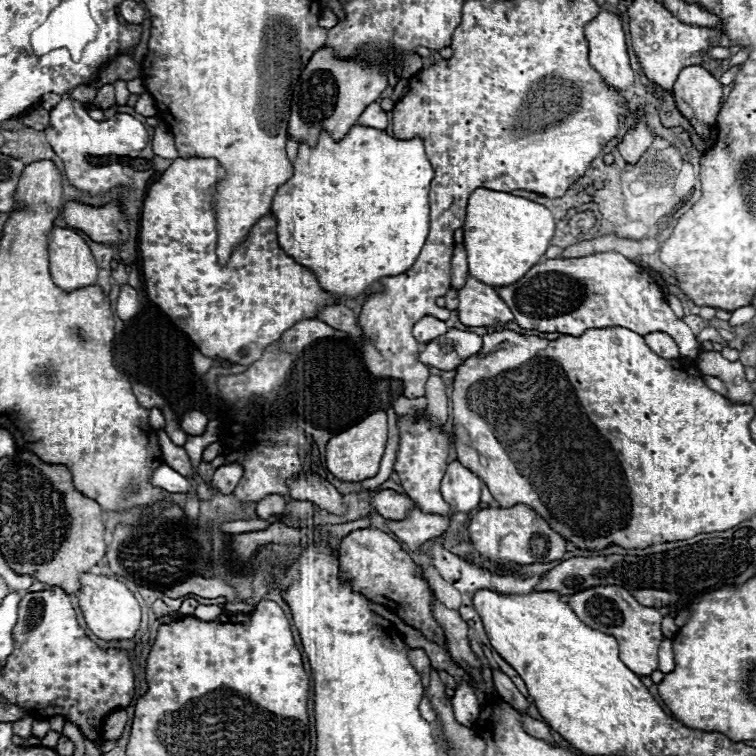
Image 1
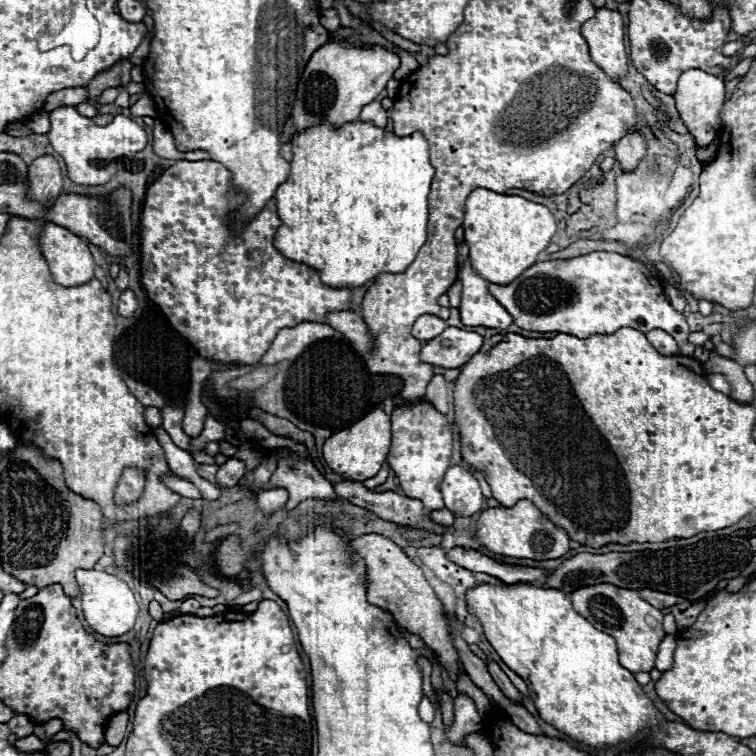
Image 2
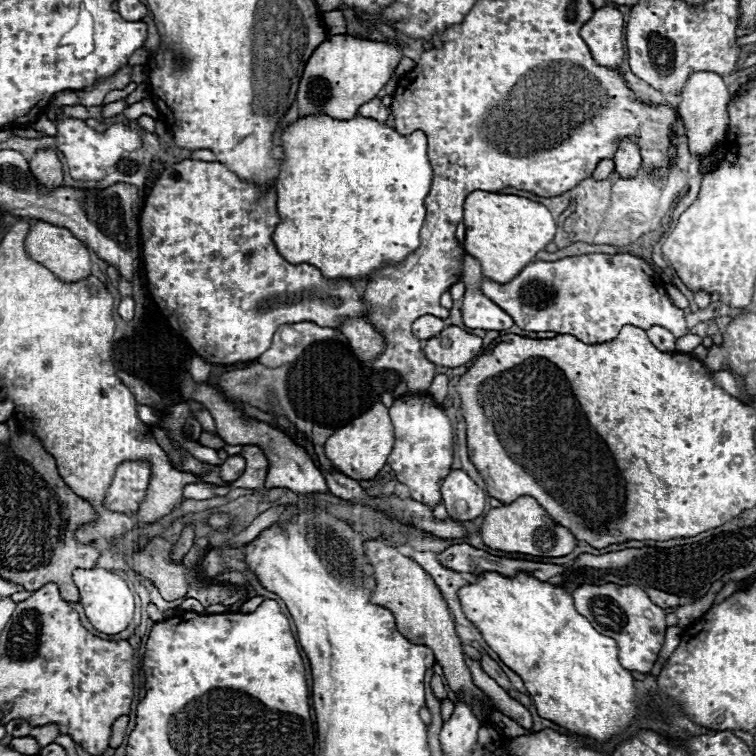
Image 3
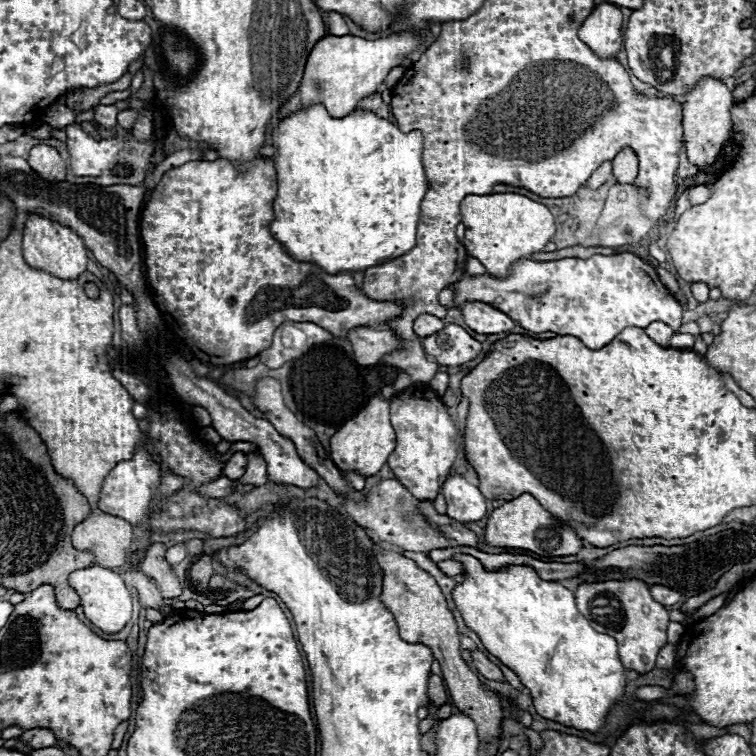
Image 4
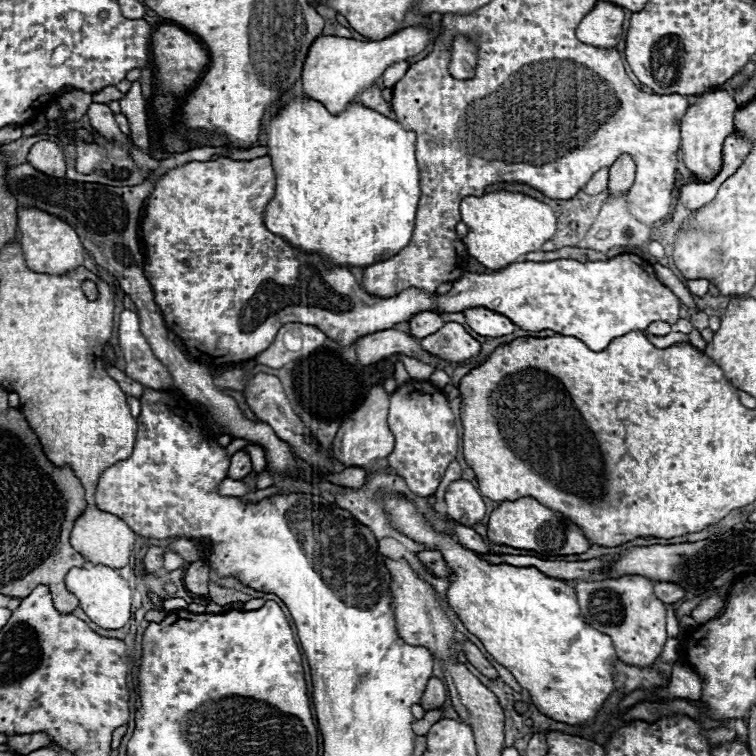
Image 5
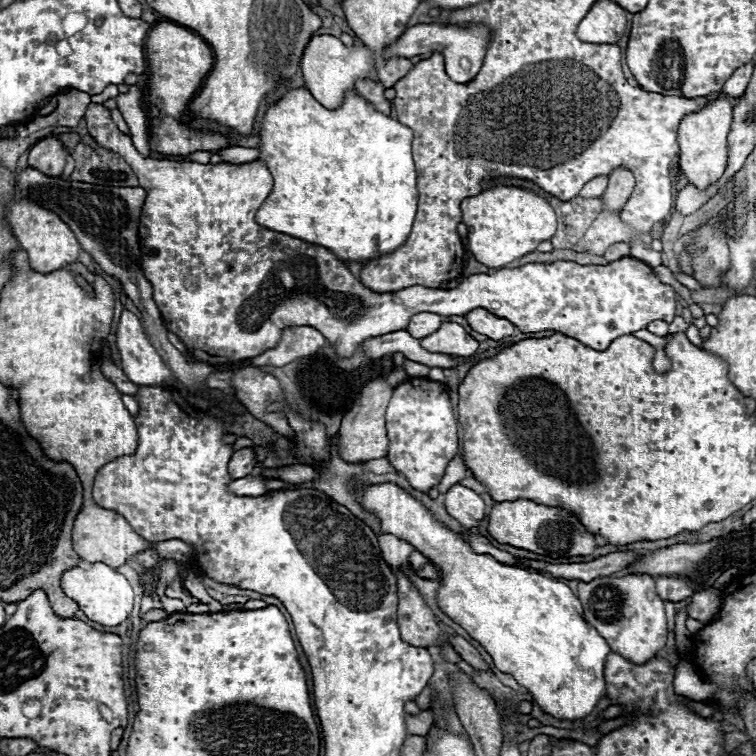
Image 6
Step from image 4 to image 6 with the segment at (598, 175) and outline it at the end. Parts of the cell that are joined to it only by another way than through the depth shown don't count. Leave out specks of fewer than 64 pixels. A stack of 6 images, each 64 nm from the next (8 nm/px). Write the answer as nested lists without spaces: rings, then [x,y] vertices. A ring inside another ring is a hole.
[[[596,176],[594,180],[590,180],[582,190],[580,196],[582,198],[600,198],[604,194],[604,188],[608,186],[608,178],[606,176]]]

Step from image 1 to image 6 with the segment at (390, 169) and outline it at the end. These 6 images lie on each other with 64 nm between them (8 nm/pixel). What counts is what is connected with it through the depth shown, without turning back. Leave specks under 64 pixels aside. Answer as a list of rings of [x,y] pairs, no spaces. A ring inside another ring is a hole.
[[[292,88],[288,90],[278,102],[270,104],[268,110],[264,112],[262,118],[262,126],[260,126],[260,156],[258,160],[264,160],[264,164],[268,166],[268,170],[272,172],[274,178],[274,188],[270,192],[270,196],[266,198],[266,202],[260,206],[260,210],[256,212],[256,222],[274,230],[274,232],[282,232],[300,240],[306,240],[310,244],[318,244],[324,246],[328,250],[332,250],[340,260],[356,260],[356,262],[366,262],[370,258],[376,258],[380,254],[388,254],[392,250],[396,250],[400,244],[404,244],[404,240],[410,234],[414,216],[416,216],[416,202],[418,202],[418,190],[416,190],[416,168],[414,168],[414,160],[412,160],[412,130],[404,124],[400,124],[398,120],[392,120],[390,116],[378,112],[368,100],[364,100],[356,90],[350,90],[344,94],[342,104],[336,110],[328,110],[324,108],[320,102],[316,102],[312,98],[312,94],[308,92],[308,88]]]

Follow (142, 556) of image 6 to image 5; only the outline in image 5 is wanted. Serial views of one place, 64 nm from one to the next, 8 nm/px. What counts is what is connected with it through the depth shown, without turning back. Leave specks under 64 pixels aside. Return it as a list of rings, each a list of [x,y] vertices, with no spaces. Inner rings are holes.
[[[160,546],[148,548],[148,552],[146,552],[146,556],[144,556],[144,566],[146,566],[146,570],[148,570],[150,574],[158,572],[158,570],[162,568],[162,558],[164,558],[164,548],[160,548]]]

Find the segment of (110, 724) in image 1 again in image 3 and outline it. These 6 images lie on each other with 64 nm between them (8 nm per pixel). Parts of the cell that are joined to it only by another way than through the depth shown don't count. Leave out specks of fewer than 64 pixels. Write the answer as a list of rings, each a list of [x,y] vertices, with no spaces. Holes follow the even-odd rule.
[[[120,716],[120,720],[116,720],[116,724],[112,726],[112,738],[110,738],[110,748],[118,748],[124,740],[124,732],[128,726],[128,716]]]

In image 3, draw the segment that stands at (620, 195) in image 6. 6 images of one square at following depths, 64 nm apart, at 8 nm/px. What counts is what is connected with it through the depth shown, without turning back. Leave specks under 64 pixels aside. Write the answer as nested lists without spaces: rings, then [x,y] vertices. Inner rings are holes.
[[[622,140],[614,156],[614,172],[620,178],[634,178],[640,170],[640,150],[632,140]]]

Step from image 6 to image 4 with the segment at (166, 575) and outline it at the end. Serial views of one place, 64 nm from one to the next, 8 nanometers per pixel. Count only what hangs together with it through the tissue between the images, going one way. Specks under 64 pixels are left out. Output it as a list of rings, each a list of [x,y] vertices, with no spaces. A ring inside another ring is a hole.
[[[176,544],[176,546],[166,550],[166,560],[170,566],[178,566],[184,558],[186,558],[186,546],[184,544]]]

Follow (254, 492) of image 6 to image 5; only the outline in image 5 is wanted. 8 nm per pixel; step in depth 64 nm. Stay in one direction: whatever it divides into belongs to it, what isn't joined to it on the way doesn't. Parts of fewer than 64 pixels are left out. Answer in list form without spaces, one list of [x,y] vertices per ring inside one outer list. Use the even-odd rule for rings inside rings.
[[[226,478],[222,484],[220,484],[220,494],[224,496],[246,496],[248,492],[254,492],[258,490],[256,486],[248,486],[246,482],[242,480],[232,480],[232,478]]]

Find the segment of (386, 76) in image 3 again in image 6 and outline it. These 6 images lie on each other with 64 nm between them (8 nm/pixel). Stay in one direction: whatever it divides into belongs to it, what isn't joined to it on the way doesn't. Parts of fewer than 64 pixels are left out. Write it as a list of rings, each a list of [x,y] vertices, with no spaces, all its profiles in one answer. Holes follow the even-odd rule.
[[[416,24],[408,28],[408,32],[392,46],[384,50],[384,56],[418,56],[426,52],[440,52],[444,56],[446,64],[446,74],[454,82],[470,82],[482,68],[482,60],[486,56],[486,48],[490,44],[492,30],[484,24],[466,24],[466,26],[452,26],[452,24]],[[312,36],[310,42],[304,48],[302,54],[302,72],[306,88],[312,92],[312,96],[326,108],[340,106],[340,100],[344,98],[344,92],[354,88],[356,78],[374,78],[376,66],[372,52],[366,46],[352,46],[350,50],[340,42],[336,36]]]

